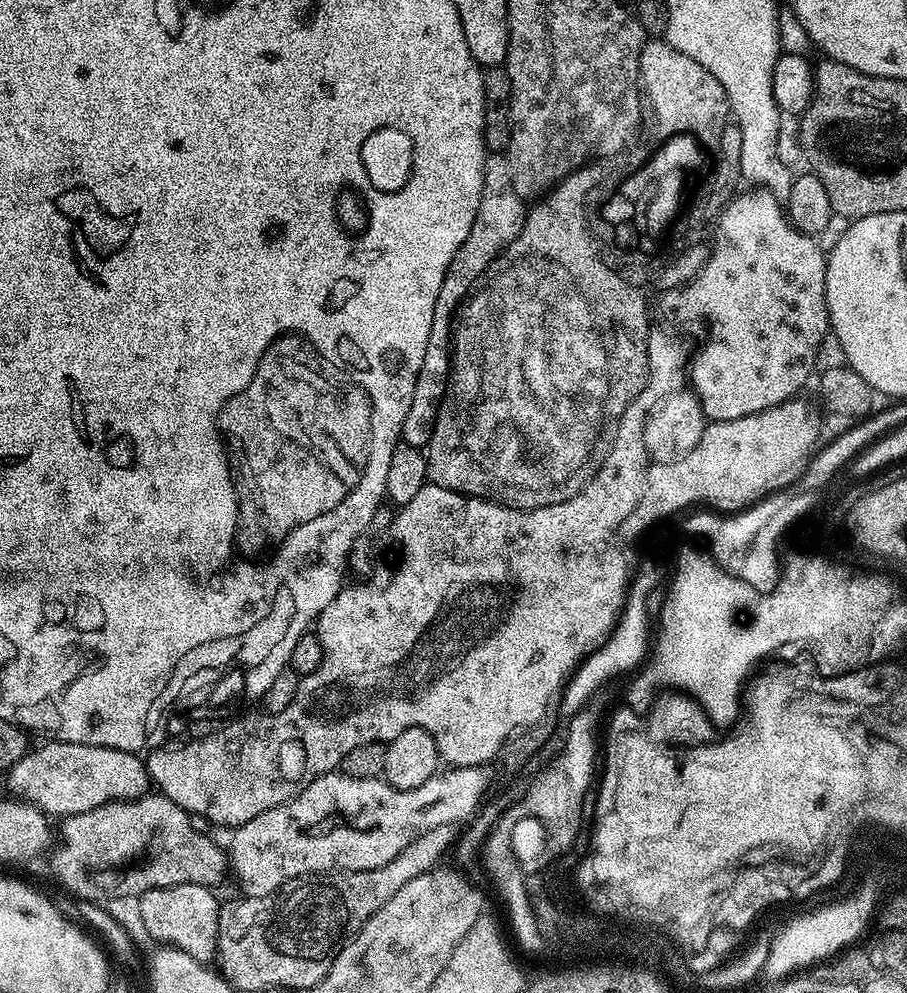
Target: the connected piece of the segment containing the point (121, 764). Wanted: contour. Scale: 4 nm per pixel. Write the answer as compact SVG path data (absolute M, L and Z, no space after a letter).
M65 740L44 743L48 744L29 750L8 769L6 777L13 797L32 804L49 817L77 816L79 812L94 810L111 800L136 800L149 795L148 765L135 752L71 744Z

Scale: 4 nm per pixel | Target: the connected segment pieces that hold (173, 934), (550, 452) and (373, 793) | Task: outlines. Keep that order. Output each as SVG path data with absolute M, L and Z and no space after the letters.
M183 884L146 890L138 898L140 920L144 928L161 945L180 948L190 958L208 962L216 955L216 935L221 901L216 901L215 891L201 884Z
M585 166L556 185L539 202L533 203L527 209L518 238L514 238L514 242L510 242L510 246L486 269L482 277L483 283L469 295L459 309L454 320L450 345L450 383L438 410L438 418L434 422L434 434L426 449L428 479L431 483L470 496L491 498L501 504L507 504L510 508L541 508L569 500L574 494L582 491L608 457L608 451L612 449L616 437L618 422L622 418L622 410L626 410L626 406L630 406L630 402L634 402L634 398L642 394L642 386L646 386L646 346L650 321L648 304L644 301L643 294L630 281L623 280L619 276L621 273L611 263L608 265L600 257L601 249L594 243L586 208L584 212L584 203L590 200L590 193L597 183L598 175L596 176L595 170L592 166Z
M478 767L448 768L437 772L421 786L398 790L383 779L358 779L335 772L315 779L282 806L272 807L231 833L228 845L229 869L245 897L266 897L290 880L323 872L377 869L397 857L421 834L432 827L461 825L472 818L481 805L490 784L489 769Z

